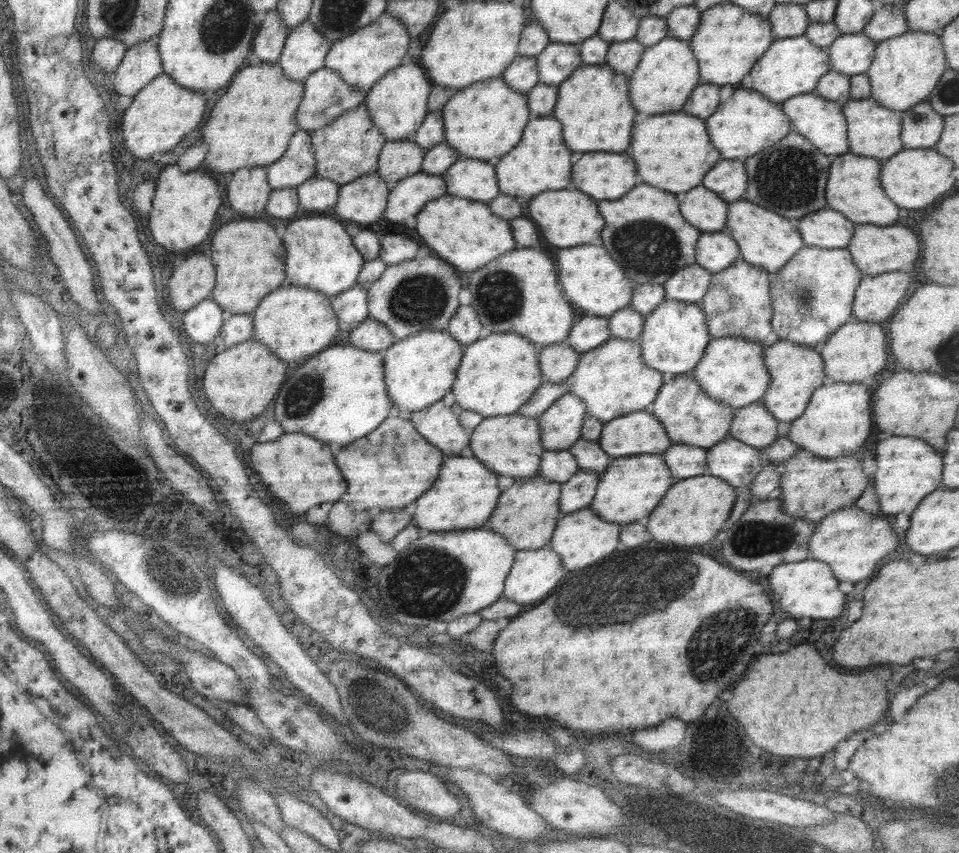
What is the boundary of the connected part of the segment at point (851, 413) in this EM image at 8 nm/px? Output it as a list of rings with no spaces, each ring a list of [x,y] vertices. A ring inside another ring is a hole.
[[[827,382],[814,391],[806,410],[791,422],[786,436],[798,450],[814,453],[816,456],[835,459],[844,454],[852,454],[866,442],[872,430],[870,408],[870,392],[866,386]]]

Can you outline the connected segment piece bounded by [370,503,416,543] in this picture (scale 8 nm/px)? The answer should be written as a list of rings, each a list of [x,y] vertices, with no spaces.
[[[415,503],[407,507],[394,510],[378,511],[374,513],[370,529],[375,532],[382,542],[389,543],[401,530],[411,522],[415,513]]]

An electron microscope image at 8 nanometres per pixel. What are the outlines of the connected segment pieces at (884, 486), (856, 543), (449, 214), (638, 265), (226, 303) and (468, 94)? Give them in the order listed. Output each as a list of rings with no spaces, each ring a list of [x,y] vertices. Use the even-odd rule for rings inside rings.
[[[890,436],[886,440],[883,439],[876,448],[876,462],[878,470],[872,476],[872,480],[878,496],[878,506],[882,502],[880,510],[884,510],[884,514],[905,512],[910,515],[922,498],[926,498],[930,492],[942,486],[942,456],[934,452],[934,448],[928,446],[924,440],[910,436]]]
[[[841,508],[832,512],[816,525],[814,538],[810,538],[810,559],[822,561],[832,568],[838,580],[860,582],[870,578],[878,568],[878,562],[886,558],[898,546],[898,536],[892,526],[878,516],[866,514],[860,508]]]
[[[446,194],[424,205],[416,217],[416,232],[424,244],[463,276],[515,249],[509,221],[496,216],[487,203]]]
[[[640,184],[624,196],[624,202],[610,200],[598,204],[606,220],[602,244],[622,268],[626,264],[626,274],[636,284],[664,284],[675,272],[695,262],[696,245],[702,232],[683,218],[676,196]]]
[[[262,220],[224,224],[214,234],[210,248],[216,273],[210,299],[229,315],[252,315],[269,292],[285,284],[286,247],[276,229]]]
[[[501,77],[461,88],[443,106],[445,140],[460,158],[498,164],[520,142],[530,116],[527,96],[515,91]]]

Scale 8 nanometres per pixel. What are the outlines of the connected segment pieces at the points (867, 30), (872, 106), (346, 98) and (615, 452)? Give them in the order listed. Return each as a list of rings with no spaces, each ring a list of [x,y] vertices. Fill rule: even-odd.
[[[884,5],[878,8],[861,32],[875,43],[904,34],[909,30],[909,24],[906,22],[903,7],[903,5]]]
[[[850,98],[841,105],[847,122],[850,154],[876,159],[883,165],[888,159],[903,149],[901,139],[903,111],[893,111],[889,108],[884,108],[870,98],[860,100]]]
[[[322,67],[312,72],[303,81],[304,96],[297,110],[297,123],[300,129],[305,131],[318,130],[331,124],[341,114],[360,106],[365,102],[367,92],[361,91],[347,83],[337,72]]]
[[[646,411],[629,412],[609,420],[597,442],[614,459],[630,455],[662,455],[673,445],[662,423]]]

